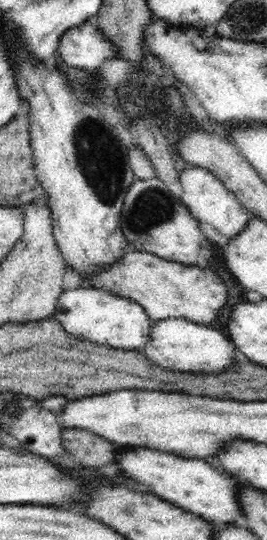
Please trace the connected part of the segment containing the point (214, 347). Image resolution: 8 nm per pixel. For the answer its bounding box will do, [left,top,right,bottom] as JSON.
[139,318,238,373]

